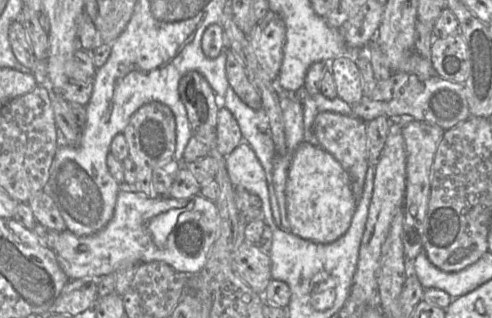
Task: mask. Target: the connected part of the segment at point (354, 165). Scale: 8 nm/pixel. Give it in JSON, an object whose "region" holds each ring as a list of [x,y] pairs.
{"region":[[[320,112],[313,122],[313,133],[318,146],[329,152],[348,173],[351,181],[351,190],[358,200],[360,199],[365,177],[369,166],[366,122],[353,115],[344,115],[333,112]]]}

